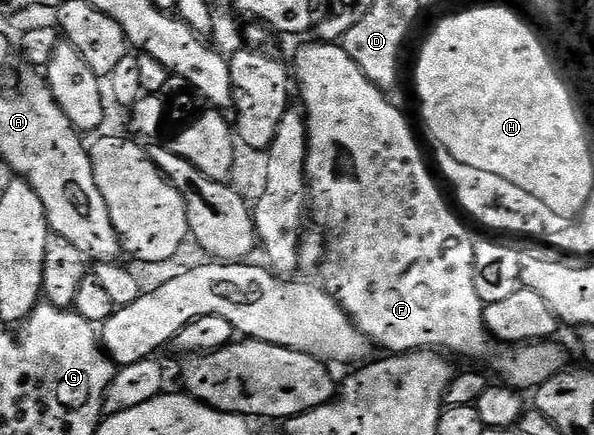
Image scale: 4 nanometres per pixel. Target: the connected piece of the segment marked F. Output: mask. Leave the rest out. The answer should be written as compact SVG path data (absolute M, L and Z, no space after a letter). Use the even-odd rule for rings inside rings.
M313 42L306 44L298 52L298 68L302 71L302 100L306 113L306 130L310 133L310 148L306 152L306 179L308 196L312 201L312 216L326 226L332 235L338 236L338 244L330 258L321 265L320 273L326 281L324 287L337 300L338 305L350 315L360 331L369 337L371 343L378 344L390 354L400 352L420 352L423 350L441 350L451 357L463 356L466 360L482 360L490 352L492 337L486 328L484 305L480 294L476 294L474 277L474 241L475 237L458 221L459 213L446 205L440 189L434 185L430 172L426 169L426 160L418 149L418 140L406 121L406 116L390 101L391 97L376 87L372 81L348 58L338 42Z

